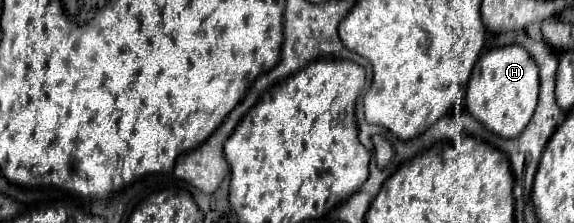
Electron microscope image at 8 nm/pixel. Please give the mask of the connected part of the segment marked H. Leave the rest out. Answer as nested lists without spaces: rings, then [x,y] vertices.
[[[510,44],[504,48],[492,48],[476,62],[468,90],[465,93],[465,107],[478,122],[502,138],[516,138],[530,122],[538,102],[538,64],[530,58],[524,46]]]

